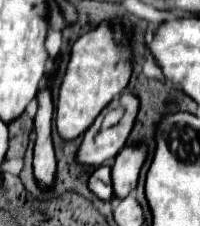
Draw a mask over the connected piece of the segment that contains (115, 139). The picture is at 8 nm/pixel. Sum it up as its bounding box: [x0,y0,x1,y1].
[78,89,140,165]

